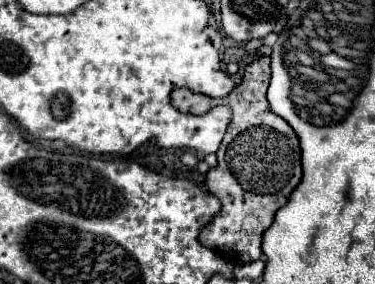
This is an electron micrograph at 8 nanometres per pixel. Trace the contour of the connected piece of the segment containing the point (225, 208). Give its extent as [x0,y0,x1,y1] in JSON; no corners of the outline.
[170,57,302,265]

